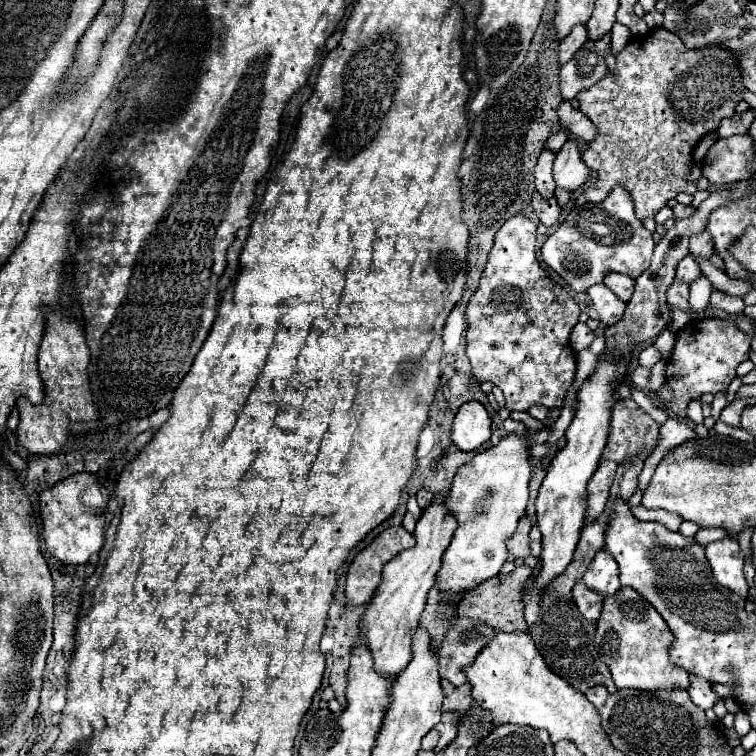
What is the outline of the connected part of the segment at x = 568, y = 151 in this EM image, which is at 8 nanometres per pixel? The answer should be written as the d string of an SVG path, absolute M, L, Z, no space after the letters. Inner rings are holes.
M566 142L554 160L554 182L568 192L580 190L592 178L592 170L582 162L578 142Z

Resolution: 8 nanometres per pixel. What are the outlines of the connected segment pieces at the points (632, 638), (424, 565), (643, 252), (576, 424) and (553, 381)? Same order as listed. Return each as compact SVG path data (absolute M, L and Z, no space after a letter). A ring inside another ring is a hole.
M622 586L614 598L606 598L602 616L596 624L596 646L602 662L612 672L616 688L634 688L644 692L688 690L688 672L670 662L670 642L674 636L662 616L632 588Z
M434 500L422 514L422 520L416 524L416 530L414 530L414 536L416 536L416 546L410 548L410 550L404 550L400 552L394 560L390 560L386 566L384 566L384 576L382 576L382 582L380 586L376 588L372 600L368 602L364 614L360 616L360 632L364 634L366 638L366 646L368 650L372 652L372 658L374 658L374 668L378 674L394 680L410 662L412 658L412 638L410 638L410 630L414 630L418 626L418 618L426 606L426 594L430 592L430 588L434 586L434 578L436 578L436 572L440 568L440 562L442 562L442 554L446 552L452 536L454 536L454 530L456 530L456 520L448 514L446 506L444 506L444 500Z
M614 186L608 200L586 204L586 208L574 206L566 220L542 246L542 260L556 270L574 292L586 292L590 286L602 284L604 276L610 272L638 278L650 266L654 240L650 230L646 230L636 218L628 190L624 186Z
M604 358L598 362L596 372L592 378L582 386L578 392L578 408L574 414L572 424L566 430L566 448L562 448L554 460L548 466L546 478L540 486L538 500L536 500L536 512L538 512L538 528L542 532L542 572L536 578L534 588L540 594L546 594L546 586L552 582L550 578L556 578L566 570L566 566L572 562L572 554L576 550L576 544L580 540L580 532L584 526L584 512L586 512L586 484L592 478L594 470L598 468L606 438L608 438L608 426L610 426L610 412L612 404L618 400L616 388L612 388L614 382L614 360Z
M516 214L506 220L494 238L494 246L488 254L478 290L472 294L466 318L466 356L472 366L472 376L478 384L492 382L504 392L506 408L530 408L534 404L546 408L562 408L566 392L572 386L576 374L576 354L570 348L570 332L578 324L580 308L574 298L540 266L536 258L536 224L524 214Z

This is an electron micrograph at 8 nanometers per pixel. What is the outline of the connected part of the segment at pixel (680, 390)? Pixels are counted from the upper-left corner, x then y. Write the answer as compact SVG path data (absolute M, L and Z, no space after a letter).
M696 318L676 332L676 344L670 360L666 362L666 384L672 392L672 400L660 400L658 404L678 418L686 418L686 408L702 394L726 392L736 378L740 362L748 360L750 336L740 332L734 322L720 318Z

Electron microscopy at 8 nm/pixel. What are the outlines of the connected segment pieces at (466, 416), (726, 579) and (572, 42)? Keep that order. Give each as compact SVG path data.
M466 402L454 418L450 438L462 452L472 452L490 440L490 424L492 420L480 402Z
M724 538L706 546L706 558L712 566L718 584L734 590L742 598L748 596L748 584L744 578L744 552L734 538Z
M578 24L578 26L560 42L560 46L558 46L558 64L562 66L564 62L568 62L568 60L574 56L574 52L576 52L580 46L584 46L586 40L588 40L586 28L584 28L584 24Z

